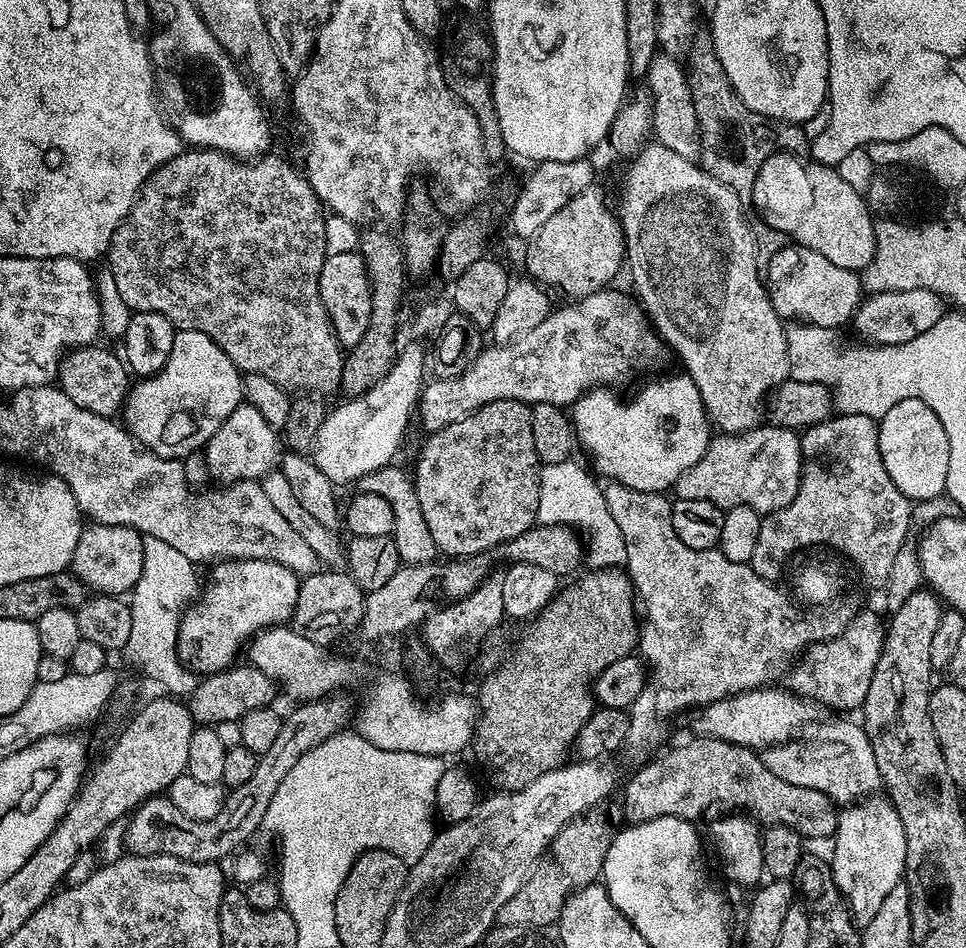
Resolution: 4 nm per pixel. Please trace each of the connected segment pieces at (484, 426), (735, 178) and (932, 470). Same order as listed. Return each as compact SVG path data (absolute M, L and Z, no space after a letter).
M495 400L468 417L431 433L416 460L416 493L422 518L437 549L448 558L491 553L491 548L507 545L537 523L540 469L534 450L534 430L530 430L532 410L521 400Z
M697 35L696 43L686 57L686 73L697 115L700 167L737 194L751 193L758 170L762 170L762 162L777 150L796 150L804 140L800 133L803 131L796 126L773 126L746 107L730 86L707 35Z
M906 398L898 402L886 414L879 417L878 450L882 454L882 466L886 466L886 474L890 474L894 486L906 494L906 498L913 502L922 500L938 500L945 495L947 486L947 470L950 463L950 441L946 436L946 429L942 426L934 410L924 400Z

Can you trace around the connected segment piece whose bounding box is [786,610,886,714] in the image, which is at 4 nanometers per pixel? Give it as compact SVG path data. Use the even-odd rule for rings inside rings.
M867 610L857 612L846 630L821 644L812 644L800 653L787 673L787 687L817 706L825 704L828 708L837 708L840 714L848 714L851 708L859 709L866 698L866 690L870 690L870 678L874 676L878 654L882 654L885 631L883 619L880 621Z

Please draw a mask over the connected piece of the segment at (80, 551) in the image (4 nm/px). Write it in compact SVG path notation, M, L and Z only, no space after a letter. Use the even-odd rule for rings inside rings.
M89 523L80 529L78 546L74 546L70 571L93 593L123 597L125 594L131 593L133 586L138 582L138 574L142 574L143 541L144 536L134 531L130 526Z

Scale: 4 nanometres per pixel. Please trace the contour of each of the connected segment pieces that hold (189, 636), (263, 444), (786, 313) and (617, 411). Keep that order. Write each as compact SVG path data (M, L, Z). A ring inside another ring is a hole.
M225 560L217 563L212 570L212 581L205 588L203 585L195 603L184 609L176 639L176 655L196 674L211 674L233 667L238 660L236 655L239 652L241 655L242 649L257 632L291 621L300 590L301 577L273 560Z
M241 402L234 414L230 414L230 418L226 418L226 422L222 422L222 426L208 439L203 451L213 481L260 480L277 467L282 440L277 429L266 422L253 404Z
M795 242L785 243L785 248L780 248L772 257L766 260L766 287L768 301L774 306L774 310L785 322L807 322L823 328L839 329L853 319L856 309L859 308L862 299L862 280L857 273L850 270L842 270L842 266L834 266L818 250L810 250L806 246Z
M686 374L680 376L664 376L661 380L652 380L633 400L619 400L615 391L601 386L584 393L571 405L570 419L576 429L579 447L585 448L596 463L595 471L605 481L615 482L622 486L630 486L643 492L667 493L706 454L708 443L714 432L710 427L708 411L704 408L702 394L698 394L698 386Z

